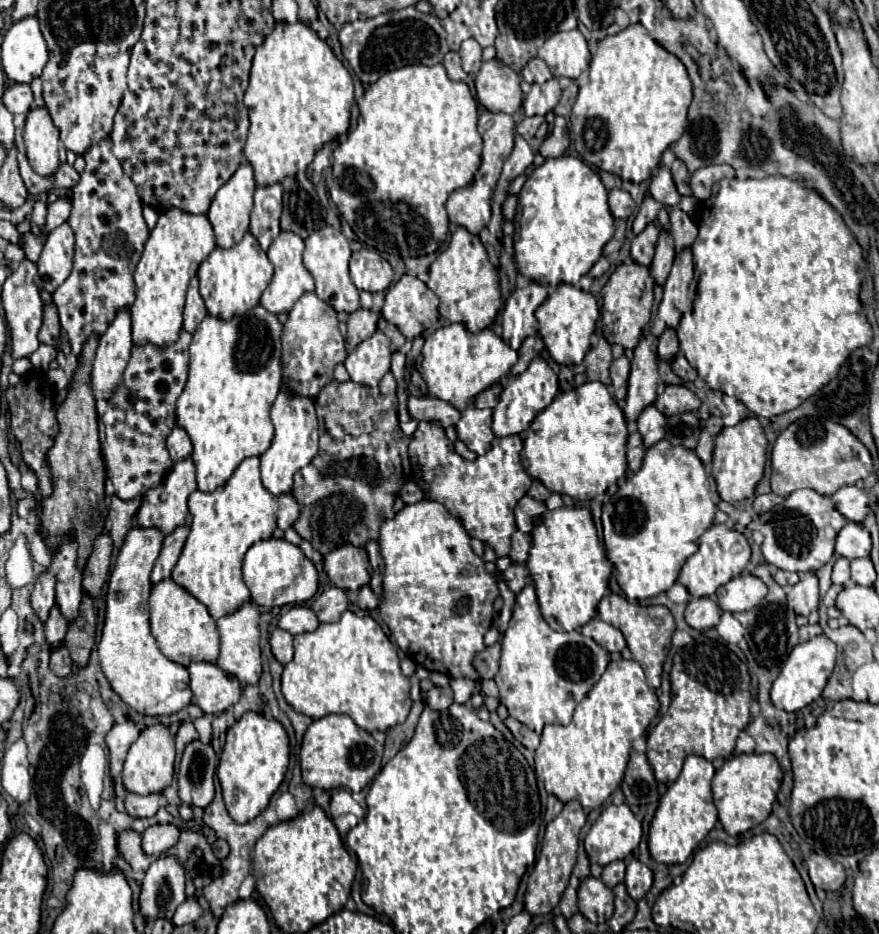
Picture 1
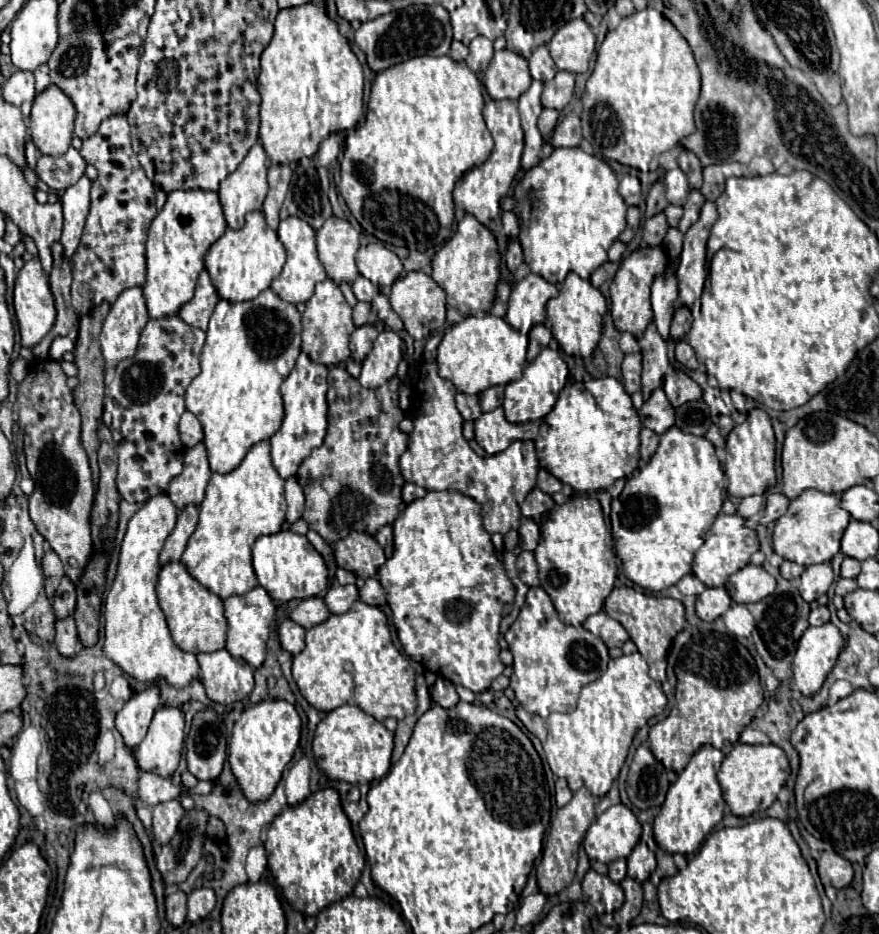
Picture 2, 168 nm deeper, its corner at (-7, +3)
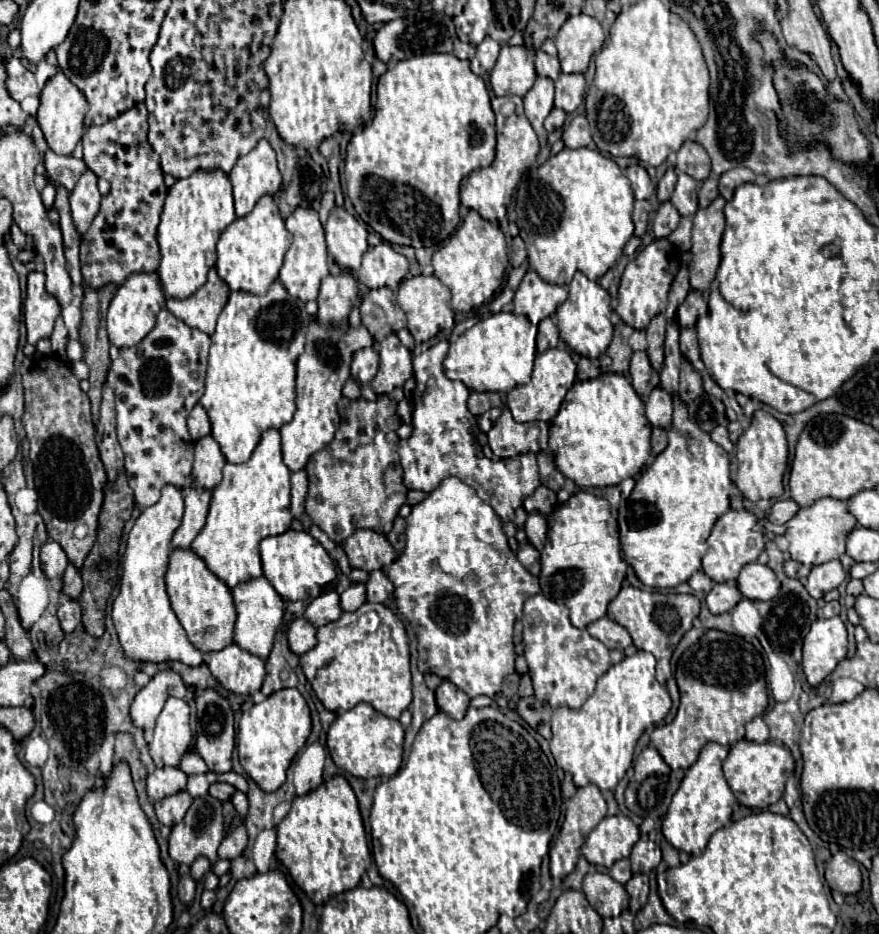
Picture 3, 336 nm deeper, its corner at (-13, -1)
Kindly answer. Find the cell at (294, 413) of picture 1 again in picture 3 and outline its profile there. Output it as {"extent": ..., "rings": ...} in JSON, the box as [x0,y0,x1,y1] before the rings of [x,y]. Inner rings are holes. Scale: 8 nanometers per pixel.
{"extent":[279,321,373,471],"rings":[[[317,321],[309,325],[305,351],[297,359],[297,411],[293,421],[283,425],[279,431],[283,443],[283,463],[289,467],[289,471],[301,471],[313,453],[321,451],[325,445],[331,443],[339,423],[337,401],[341,399],[341,389],[349,377],[351,357],[359,347],[369,345],[373,345],[373,337],[363,325],[359,329],[349,327],[347,333],[337,331],[333,327],[325,327]]]}

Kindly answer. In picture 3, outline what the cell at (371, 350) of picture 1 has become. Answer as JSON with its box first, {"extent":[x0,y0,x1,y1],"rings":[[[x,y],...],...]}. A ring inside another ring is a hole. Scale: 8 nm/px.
{"extent":[371,333,413,393],"rings":[[[395,333],[381,341],[381,361],[371,387],[375,393],[391,393],[395,387],[403,387],[403,383],[413,375],[411,353],[405,349]]]}

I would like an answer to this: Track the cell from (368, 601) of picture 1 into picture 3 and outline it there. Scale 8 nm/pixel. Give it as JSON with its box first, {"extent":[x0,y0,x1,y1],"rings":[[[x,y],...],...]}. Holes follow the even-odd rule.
{"extent":[367,571,393,603],"rings":[[[371,571],[367,581],[367,601],[369,603],[385,603],[393,595],[393,583],[387,579],[383,571]]]}

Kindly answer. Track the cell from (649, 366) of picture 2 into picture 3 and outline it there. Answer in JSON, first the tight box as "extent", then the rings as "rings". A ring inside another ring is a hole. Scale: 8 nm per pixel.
{"extent":[647,315,665,371],"rings":[[[665,315],[651,319],[647,331],[647,355],[651,365],[659,371],[663,367],[663,341],[665,341]]]}

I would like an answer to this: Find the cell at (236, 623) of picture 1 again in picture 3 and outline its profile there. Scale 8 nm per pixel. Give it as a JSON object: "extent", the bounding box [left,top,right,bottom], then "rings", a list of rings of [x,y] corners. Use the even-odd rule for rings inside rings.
{"extent":[233,577,283,661],"rings":[[[257,577],[251,581],[245,581],[233,589],[235,609],[237,609],[237,621],[235,621],[235,643],[249,651],[251,655],[257,655],[259,659],[267,661],[275,631],[283,621],[283,599],[277,595],[277,591],[271,587],[271,583],[265,577]]]}

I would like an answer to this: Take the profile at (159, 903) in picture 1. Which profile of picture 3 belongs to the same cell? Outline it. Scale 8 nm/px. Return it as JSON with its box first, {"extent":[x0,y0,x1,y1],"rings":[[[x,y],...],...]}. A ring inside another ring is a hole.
{"extent":[169,795,223,867],"rings":[[[205,795],[201,799],[195,799],[193,805],[189,807],[185,819],[173,827],[171,837],[169,837],[169,857],[177,865],[187,865],[191,867],[197,857],[207,857],[211,863],[217,861],[217,847],[223,839],[223,815],[221,815],[221,803],[213,799],[211,795]]]}

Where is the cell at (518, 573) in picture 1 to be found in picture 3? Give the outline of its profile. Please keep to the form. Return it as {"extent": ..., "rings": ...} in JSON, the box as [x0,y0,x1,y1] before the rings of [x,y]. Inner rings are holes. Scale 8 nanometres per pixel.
{"extent":[517,543,539,575],"rings":[[[531,543],[523,545],[523,547],[519,549],[517,557],[519,557],[521,565],[523,565],[529,573],[533,573],[533,575],[537,575],[537,573],[539,573],[539,551],[537,551]]]}

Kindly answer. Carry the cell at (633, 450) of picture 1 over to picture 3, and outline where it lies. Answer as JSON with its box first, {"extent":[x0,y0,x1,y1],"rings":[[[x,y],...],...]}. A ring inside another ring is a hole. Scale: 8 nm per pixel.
{"extent":[651,427,667,455],"rings":[[[661,427],[653,429],[653,435],[651,435],[651,451],[653,451],[653,455],[659,455],[665,447],[667,447],[667,431],[661,429]]]}

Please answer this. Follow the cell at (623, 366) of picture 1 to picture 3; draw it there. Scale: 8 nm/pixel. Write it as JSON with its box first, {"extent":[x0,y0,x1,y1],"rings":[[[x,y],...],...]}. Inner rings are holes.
{"extent":[629,351,659,397],"rings":[[[635,351],[633,353],[629,375],[631,375],[633,389],[641,397],[647,397],[659,385],[659,373],[651,367],[645,351]]]}

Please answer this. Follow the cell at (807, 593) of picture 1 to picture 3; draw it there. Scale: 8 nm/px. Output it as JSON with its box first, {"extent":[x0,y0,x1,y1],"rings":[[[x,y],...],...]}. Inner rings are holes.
{"extent":[805,559,845,599],"rings":[[[835,559],[835,561],[829,561],[829,563],[813,567],[809,577],[807,577],[805,589],[813,599],[821,599],[825,593],[829,593],[831,589],[839,587],[839,583],[843,579],[845,579],[845,571],[843,571],[841,563]]]}

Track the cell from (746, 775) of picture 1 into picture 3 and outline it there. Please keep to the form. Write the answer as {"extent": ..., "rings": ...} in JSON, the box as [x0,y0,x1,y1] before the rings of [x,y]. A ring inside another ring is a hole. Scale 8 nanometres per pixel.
{"extent":[723,739,795,809],"rings":[[[741,739],[729,749],[729,755],[723,763],[723,773],[733,795],[743,807],[749,809],[767,809],[769,805],[777,803],[785,791],[785,781],[787,777],[791,777],[793,769],[795,761],[791,757],[791,751],[785,745],[777,745],[773,741],[759,745]]]}

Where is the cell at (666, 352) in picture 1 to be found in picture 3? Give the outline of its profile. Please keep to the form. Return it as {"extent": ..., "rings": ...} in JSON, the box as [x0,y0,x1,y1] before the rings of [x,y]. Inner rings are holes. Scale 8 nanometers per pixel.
{"extent":[677,291,703,329],"rings":[[[691,291],[691,293],[689,293],[689,297],[679,305],[679,309],[677,309],[677,323],[679,323],[679,327],[681,327],[681,329],[695,327],[697,317],[699,317],[695,303],[703,303],[703,295],[701,295],[701,293]]]}

